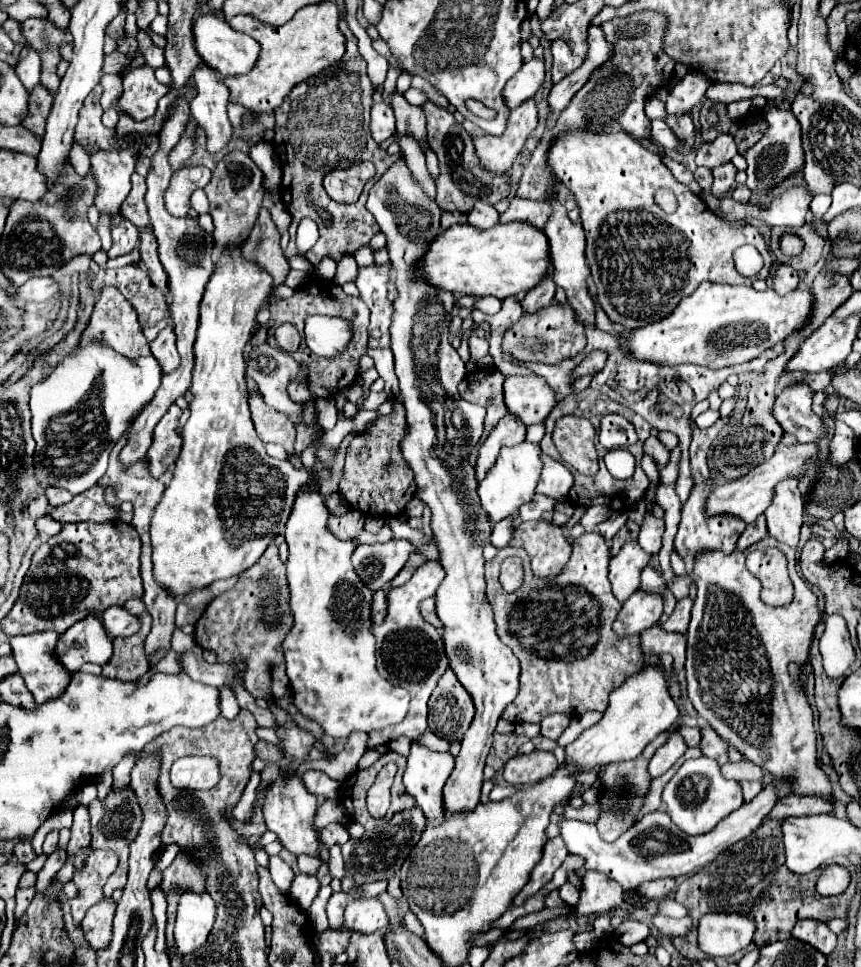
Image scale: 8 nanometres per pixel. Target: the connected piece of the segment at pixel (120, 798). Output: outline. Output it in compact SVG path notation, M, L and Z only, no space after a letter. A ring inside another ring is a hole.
M125 786L119 792L111 790L111 794L105 800L99 800L99 798L93 800L89 804L89 814L91 814L91 848L109 848L111 852L117 852L119 856L119 866L113 872L113 876L109 876L107 886L103 888L103 894L113 894L113 890L123 888L127 882L129 844L137 838L137 832L141 830L143 812L141 812L141 806L137 804L137 796L131 790L131 786Z

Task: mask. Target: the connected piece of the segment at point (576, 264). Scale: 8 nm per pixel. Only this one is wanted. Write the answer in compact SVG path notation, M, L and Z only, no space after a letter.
M553 198L549 200L553 206L553 214L549 222L545 224L543 232L549 236L549 246L551 246L551 262L553 262L553 280L557 286L561 286L567 294L567 304L573 308L577 322L583 324L585 328L595 328L595 300L589 292L587 278L589 278L589 266L585 260L585 234L583 228L573 224L567 218L567 210Z

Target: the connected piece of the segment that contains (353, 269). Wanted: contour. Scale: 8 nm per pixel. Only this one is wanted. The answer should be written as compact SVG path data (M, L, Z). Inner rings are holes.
M345 256L339 264L337 264L337 274L335 274L335 284L343 286L347 282L355 282L357 278L357 264L353 256Z

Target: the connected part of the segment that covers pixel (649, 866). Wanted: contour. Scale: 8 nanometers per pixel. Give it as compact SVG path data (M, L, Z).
M767 784L753 802L743 804L739 810L725 816L725 820L721 820L721 824L717 824L713 828L713 832L707 832L701 836L689 836L689 834L681 832L673 824L673 820L669 820L669 816L665 812L645 814L641 818L641 822L631 826L613 844L607 844L605 840L601 840L595 824L589 824L589 822L563 818L559 822L559 830L561 830L561 838L565 840L567 850L585 858L585 866L577 872L579 878L587 870L597 870L597 872L605 872L615 882L619 882L623 886L623 890L633 890L641 882L667 878L667 876L675 876L675 878L685 876L685 874L693 872L695 868L701 868L701 866L713 862L721 852L731 848L741 838L749 836L761 824L761 820L771 812L775 802L777 802L777 792L771 784Z

